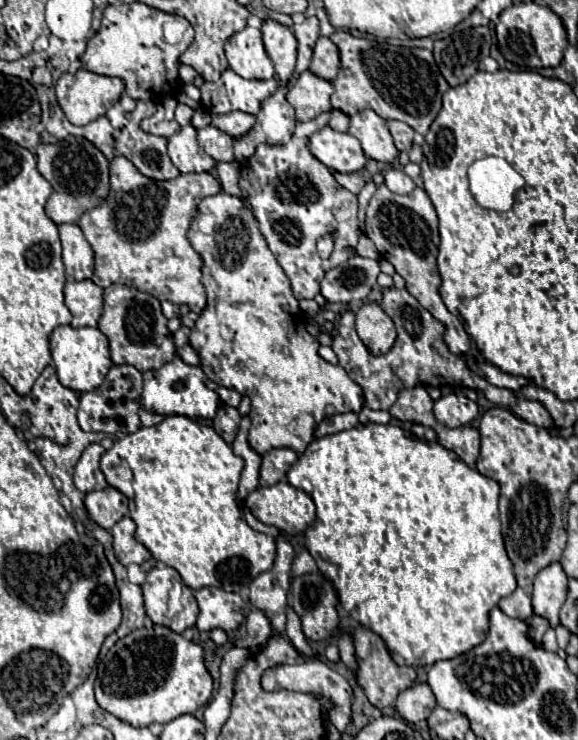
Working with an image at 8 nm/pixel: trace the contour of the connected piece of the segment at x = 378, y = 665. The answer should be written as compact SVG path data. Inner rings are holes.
M358 627L354 631L354 649L356 649L356 659L358 659L358 671L356 671L356 681L358 685L362 687L364 695L368 697L368 701L378 707L378 709L384 709L384 707L392 707L398 693L408 689L414 679L416 679L416 671L414 667L398 667L390 655L388 655L388 649L384 647L384 643L380 641L380 637L376 633L372 633L370 629L366 627Z

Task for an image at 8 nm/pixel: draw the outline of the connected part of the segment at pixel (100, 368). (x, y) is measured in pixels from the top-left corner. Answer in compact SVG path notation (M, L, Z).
M70 325L56 327L50 335L50 351L52 351L52 361L60 383L78 393L94 391L96 387L100 387L100 383L104 381L104 375L112 367L108 339L100 329L94 329L94 327L82 327L82 329L74 329Z

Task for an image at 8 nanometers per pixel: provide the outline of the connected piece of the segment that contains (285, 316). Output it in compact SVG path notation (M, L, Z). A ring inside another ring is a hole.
M228 193L204 197L188 229L188 241L202 257L202 285L208 295L208 305L192 327L190 345L198 351L200 367L210 381L250 397L252 429L249 430L248 441L256 453L264 455L276 447L288 447L302 453L314 439L312 431L322 419L346 411L358 413L362 409L362 389L340 365L324 361L318 355L318 339L308 333L304 324L296 323L300 309L292 295L292 285L260 235L254 215L238 197Z

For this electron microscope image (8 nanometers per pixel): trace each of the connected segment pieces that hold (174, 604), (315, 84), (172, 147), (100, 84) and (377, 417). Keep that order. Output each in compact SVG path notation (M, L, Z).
M156 565L154 569L148 571L146 581L142 585L142 593L144 593L144 605L146 605L146 615L152 619L152 623L156 625L164 625L176 633L184 633L188 627L196 625L196 617L198 617L198 605L196 599L192 595L192 589L188 589L178 573L172 567L166 565Z
M304 71L296 85L288 91L286 99L296 109L298 121L310 121L316 115L322 115L332 109L330 95L332 95L332 83L324 81L310 71Z
M186 125L168 139L168 155L180 173L208 173L216 167L216 161L198 145L192 125Z
M78 69L74 75L64 73L58 83L56 83L56 97L58 105L64 111L66 119L72 125L88 125L96 117L106 115L106 111L114 105L114 101L120 99L124 91L124 83L118 77L106 77L106 75L96 75L86 69Z
M366 407L360 411L360 423L390 423L390 419L388 411L372 411Z

